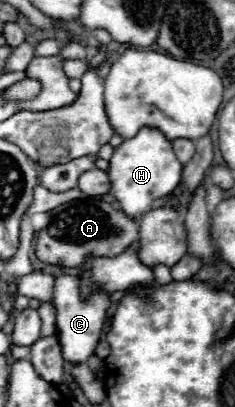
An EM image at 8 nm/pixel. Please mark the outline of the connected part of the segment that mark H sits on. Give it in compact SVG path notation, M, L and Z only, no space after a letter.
M144 127L136 137L124 139L110 157L108 177L110 177L110 195L118 201L124 215L130 219L142 217L154 205L154 201L166 197L176 189L182 179L182 163L172 151L172 143L156 127Z

